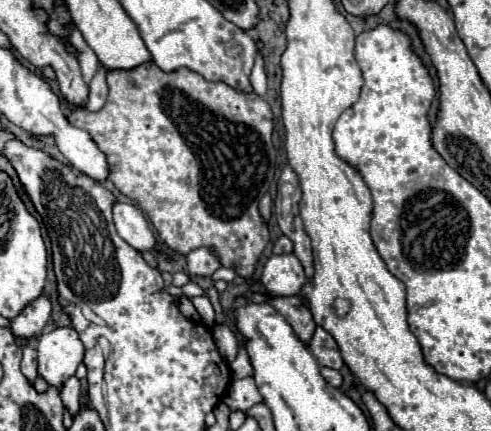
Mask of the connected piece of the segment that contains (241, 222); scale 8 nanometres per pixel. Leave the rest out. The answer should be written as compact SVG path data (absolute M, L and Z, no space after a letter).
M154 62L138 66L138 68L130 70L130 72L124 72L124 70L112 70L112 72L108 72L108 88L110 88L110 96L108 96L108 100L106 100L106 104L104 104L102 110L98 110L98 112L72 112L68 116L68 120L76 128L86 130L94 138L94 142L98 144L98 148L108 154L108 164L112 166L110 180L114 182L114 186L122 194L126 194L128 198L138 200L140 208L148 212L150 222L154 224L154 228L158 230L160 240L168 248L172 248L172 250L176 250L180 254L188 254L194 248L210 246L220 256L222 266L234 268L242 278L250 278L252 272L254 272L254 268L256 268L256 262L258 262L262 250L266 248L266 244L270 240L268 226L262 222L260 212L258 212L258 202L268 192L268 188L270 188L270 184L274 180L274 162L276 162L276 150L272 146L274 124L272 124L272 110L270 110L268 102L264 98L260 98L258 94L236 92L230 86L226 86L224 82L206 82L200 74L190 72L186 68L180 68L180 70L172 72L172 74L166 74Z

